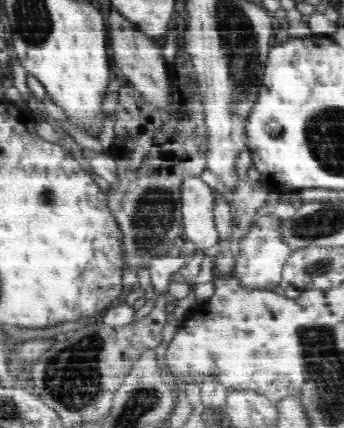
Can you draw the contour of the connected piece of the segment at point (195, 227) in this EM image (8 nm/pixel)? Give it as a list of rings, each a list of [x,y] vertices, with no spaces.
[[[200,176],[187,177],[180,188],[180,214],[184,237],[195,243],[197,250],[211,250],[220,236],[217,233],[213,189]]]

